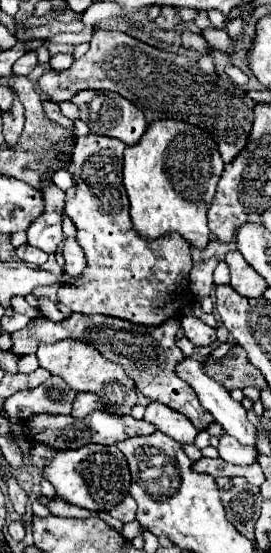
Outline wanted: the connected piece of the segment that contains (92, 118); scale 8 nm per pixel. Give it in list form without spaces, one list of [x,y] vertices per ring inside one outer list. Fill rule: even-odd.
[[[81,90],[71,98],[71,102],[77,104],[79,118],[89,126],[89,130],[93,134],[117,138],[117,140],[125,142],[127,146],[133,146],[133,144],[139,142],[141,134],[147,130],[147,120],[143,116],[143,112],[117,92],[111,92],[111,90]]]

